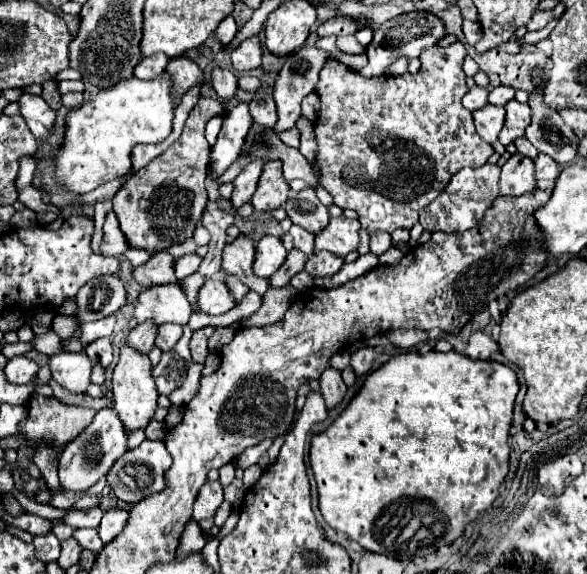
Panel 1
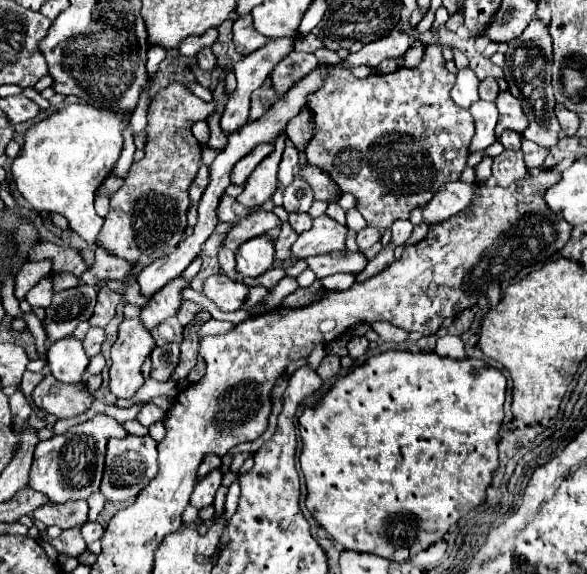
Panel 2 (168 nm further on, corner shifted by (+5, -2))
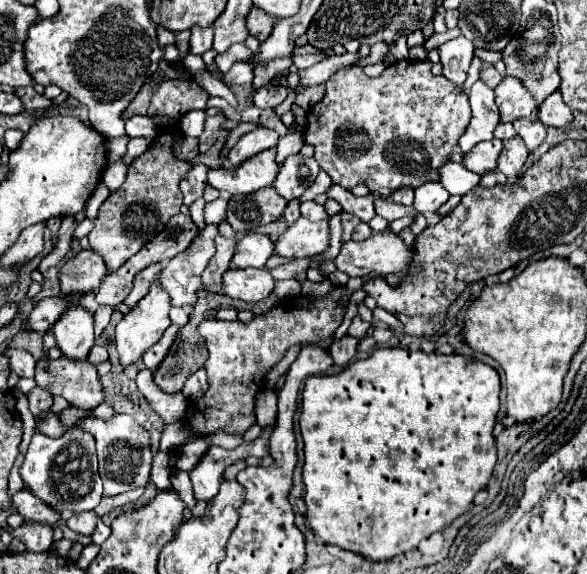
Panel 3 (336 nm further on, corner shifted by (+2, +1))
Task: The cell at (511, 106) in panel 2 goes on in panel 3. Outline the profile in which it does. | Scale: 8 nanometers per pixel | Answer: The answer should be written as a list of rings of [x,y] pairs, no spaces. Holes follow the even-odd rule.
[[[504,77],[500,85],[494,89],[496,93],[496,105],[500,109],[500,119],[514,121],[518,117],[530,117],[536,119],[538,105],[534,97],[524,89],[522,81],[516,77]]]

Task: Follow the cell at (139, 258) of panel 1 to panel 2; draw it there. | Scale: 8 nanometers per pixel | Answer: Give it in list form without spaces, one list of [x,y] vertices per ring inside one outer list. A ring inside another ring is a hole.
[[[71,104],[57,110],[27,130],[21,156],[15,158],[11,166],[17,190],[33,208],[65,216],[73,232],[77,232],[87,244],[99,246],[97,236],[103,226],[103,218],[95,214],[93,200],[97,188],[113,172],[121,156],[123,130],[127,128],[129,118],[111,108]]]

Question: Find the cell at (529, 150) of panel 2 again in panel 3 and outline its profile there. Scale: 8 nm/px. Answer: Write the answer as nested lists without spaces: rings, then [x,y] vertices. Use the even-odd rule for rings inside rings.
[[[520,117],[514,123],[516,133],[524,139],[524,143],[528,145],[530,151],[534,151],[536,147],[540,147],[540,143],[546,139],[546,125],[542,125],[536,119],[528,119],[528,117]]]

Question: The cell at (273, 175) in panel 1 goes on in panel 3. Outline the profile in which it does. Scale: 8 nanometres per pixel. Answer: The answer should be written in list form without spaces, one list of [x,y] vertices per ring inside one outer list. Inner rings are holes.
[[[266,149],[232,171],[224,167],[208,169],[208,183],[222,193],[228,191],[228,195],[248,195],[262,187],[270,187],[278,173],[278,163],[274,157],[276,149]]]

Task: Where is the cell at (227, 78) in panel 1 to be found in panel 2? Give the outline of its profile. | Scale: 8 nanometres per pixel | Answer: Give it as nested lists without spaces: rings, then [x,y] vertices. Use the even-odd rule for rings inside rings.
[[[205,48],[205,50],[201,50],[201,52],[197,54],[197,62],[199,62],[199,66],[201,66],[203,70],[207,70],[207,72],[213,72],[215,66],[217,66],[217,58],[213,56],[213,52],[211,52],[209,48]]]

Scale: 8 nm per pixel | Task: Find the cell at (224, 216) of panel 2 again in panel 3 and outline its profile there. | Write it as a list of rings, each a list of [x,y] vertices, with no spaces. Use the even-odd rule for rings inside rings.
[[[218,197],[216,201],[212,203],[206,203],[204,207],[204,221],[206,223],[220,223],[226,219],[226,205],[228,205],[228,199],[226,197]]]

